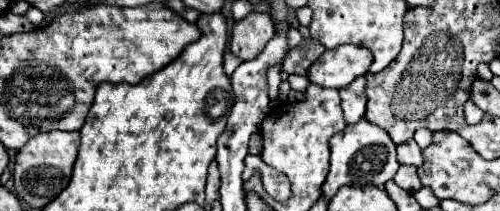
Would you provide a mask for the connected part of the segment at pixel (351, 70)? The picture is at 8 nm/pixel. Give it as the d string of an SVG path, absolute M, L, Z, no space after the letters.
M340 45L338 49L324 51L318 61L308 69L310 83L328 89L348 87L358 75L368 73L372 53L356 45Z

